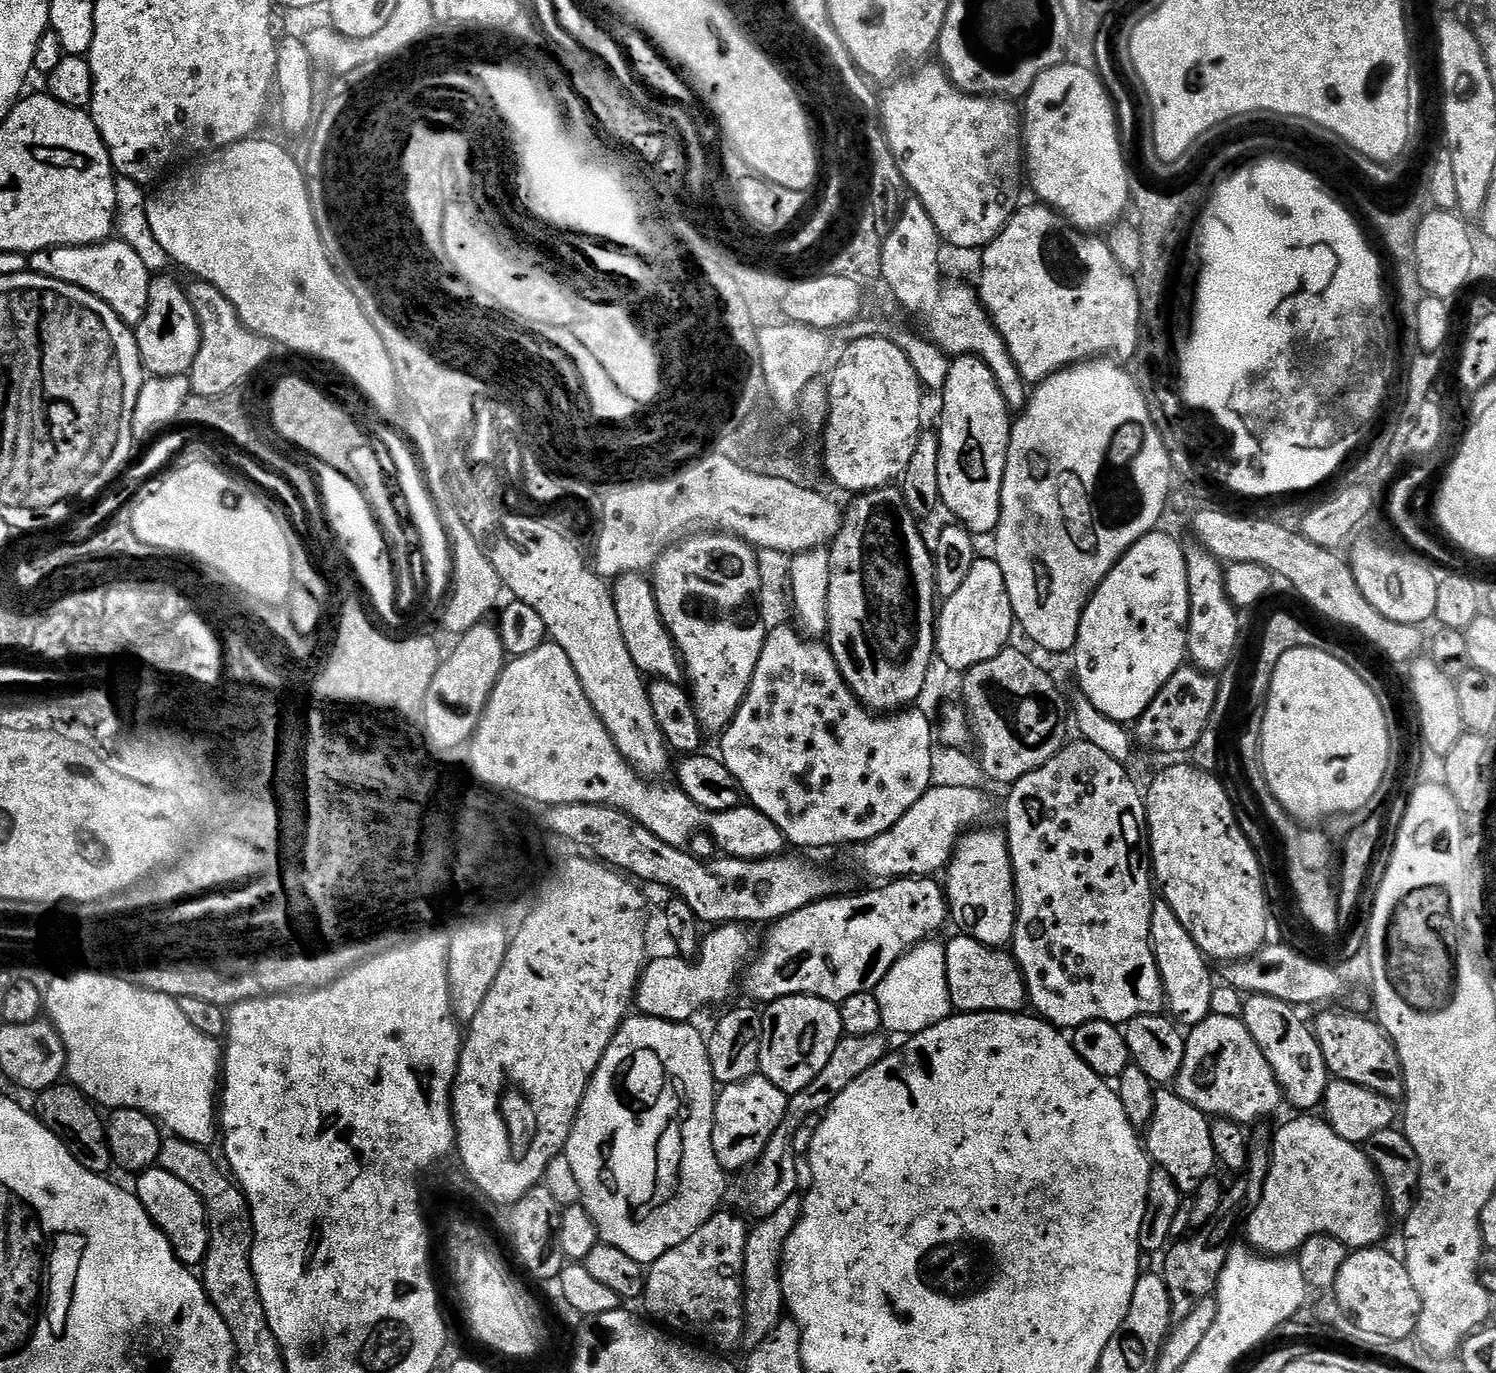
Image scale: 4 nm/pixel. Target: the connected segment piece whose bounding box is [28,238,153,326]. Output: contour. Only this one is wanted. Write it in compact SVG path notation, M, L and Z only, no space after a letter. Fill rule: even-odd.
M109 238L102 244L38 250L28 256L28 268L39 276L73 284L94 294L106 302L106 306L110 306L110 310L114 310L114 314L118 314L126 325L140 324L146 314L153 277L134 249L120 238Z

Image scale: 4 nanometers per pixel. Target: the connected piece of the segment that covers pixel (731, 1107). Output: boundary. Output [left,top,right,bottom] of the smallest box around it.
[712,1074,789,1174]

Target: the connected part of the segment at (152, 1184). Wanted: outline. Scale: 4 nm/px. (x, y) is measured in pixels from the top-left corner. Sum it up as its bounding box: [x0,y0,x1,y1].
[135,1166,208,1266]

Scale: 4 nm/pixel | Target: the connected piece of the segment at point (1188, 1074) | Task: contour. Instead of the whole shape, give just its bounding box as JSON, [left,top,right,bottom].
[1174,1014,1285,1126]

